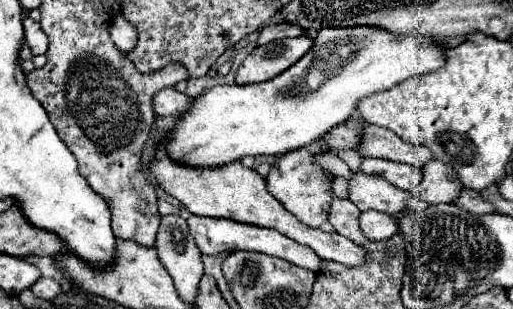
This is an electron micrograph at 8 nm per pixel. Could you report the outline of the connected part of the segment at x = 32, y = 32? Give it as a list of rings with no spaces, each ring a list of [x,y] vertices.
[[[25,17],[23,27],[25,27],[25,41],[31,47],[33,55],[45,55],[49,41],[47,41],[47,35],[43,33],[41,25],[37,21],[33,21],[31,17]]]

